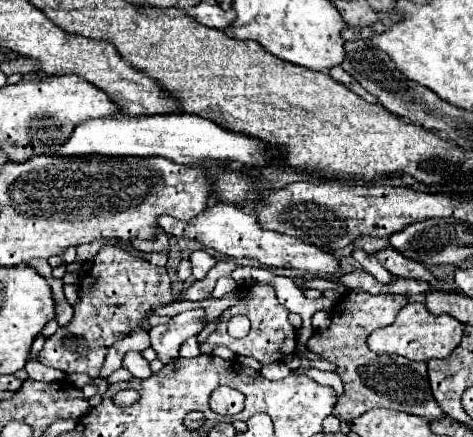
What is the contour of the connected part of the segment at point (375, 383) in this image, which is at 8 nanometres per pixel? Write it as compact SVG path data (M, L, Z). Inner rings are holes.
M349 291L345 297L341 297L339 303L335 303L335 309L331 311L331 325L323 331L317 331L307 347L313 353L323 355L327 361L337 365L337 373L343 379L345 393L339 397L333 415L351 421L365 413L371 407L389 407L397 411L405 411L411 415L425 417L429 421L439 421L449 417L435 401L429 379L427 379L427 365L423 361L411 361L399 355L375 355L367 347L367 337L375 329L385 327L393 323L395 313L407 303L403 297L395 295L369 295L363 291Z

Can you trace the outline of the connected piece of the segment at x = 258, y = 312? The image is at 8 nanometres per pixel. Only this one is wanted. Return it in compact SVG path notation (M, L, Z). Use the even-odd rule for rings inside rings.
M253 285L253 287L249 287L245 299L243 299L235 309L237 309L239 315L247 315L247 317L249 317L249 321L251 321L251 331L249 331L249 335L243 337L243 339L231 339L231 337L227 335L227 321L229 321L229 309L227 309L227 311L223 313L223 317L221 317L219 327L199 345L199 347L201 347L201 353L207 353L207 355L209 355L215 347L225 345L225 347L229 347L235 355L249 355L249 357L257 359L263 367L265 367L265 365L271 365L271 363L277 363L277 361L285 361L289 355L295 353L297 331L295 331L295 327L293 327L293 325L289 323L289 319L287 319L289 309L285 309L285 307L277 301L277 297L275 297L273 289L269 289L269 285Z

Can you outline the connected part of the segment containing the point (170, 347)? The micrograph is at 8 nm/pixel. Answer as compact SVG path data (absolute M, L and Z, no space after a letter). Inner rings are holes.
M189 309L185 313L179 313L171 317L167 323L151 327L151 347L157 351L159 359L163 363L169 363L179 357L179 347L189 339L197 337L207 323L205 309Z

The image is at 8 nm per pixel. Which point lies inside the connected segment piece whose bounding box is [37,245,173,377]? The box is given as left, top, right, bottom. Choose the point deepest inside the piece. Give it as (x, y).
(121, 289)

